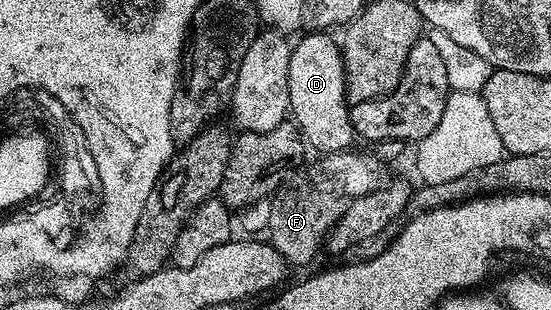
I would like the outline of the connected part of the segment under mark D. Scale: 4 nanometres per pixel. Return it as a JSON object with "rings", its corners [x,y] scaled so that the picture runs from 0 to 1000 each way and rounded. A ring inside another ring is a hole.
{"rings":[[[572,97],[555,106],[543,135],[534,139],[525,194],[525,323],[526,371],[552,442],[552,455],[575,481],[577,494],[632,487],[644,458],[635,387],[635,345],[628,329],[628,271],[624,265],[624,200],[617,139],[599,119],[599,106]]]}

